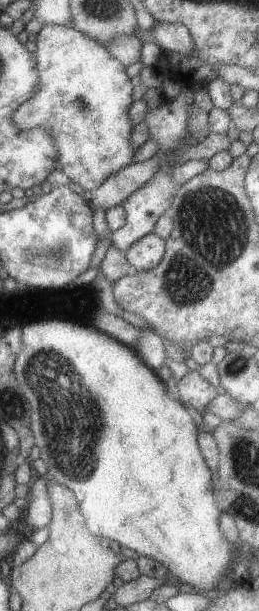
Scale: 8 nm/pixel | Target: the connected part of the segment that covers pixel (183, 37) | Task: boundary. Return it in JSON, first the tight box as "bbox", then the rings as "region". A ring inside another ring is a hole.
{"bbox":[153,22,196,57],"region":[[[157,22],[153,29],[155,42],[164,53],[177,52],[187,57],[196,53],[196,43],[185,24]]]}

